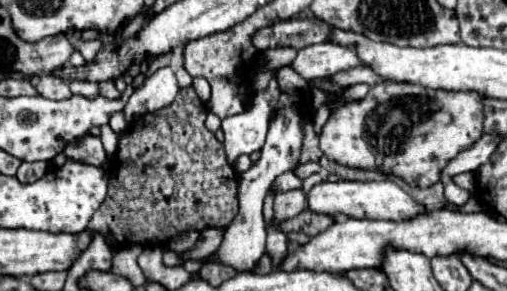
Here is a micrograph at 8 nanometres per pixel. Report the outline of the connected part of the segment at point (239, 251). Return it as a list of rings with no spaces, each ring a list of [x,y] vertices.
[[[282,94],[280,102],[274,110],[274,116],[270,120],[270,130],[266,136],[266,142],[262,146],[260,160],[256,160],[244,174],[240,174],[238,180],[238,202],[240,202],[240,212],[232,220],[228,228],[224,228],[224,240],[220,248],[208,258],[208,260],[218,260],[222,264],[232,266],[238,272],[250,272],[260,256],[266,252],[266,224],[262,216],[262,202],[272,186],[272,182],[284,174],[286,170],[294,170],[298,166],[298,156],[300,156],[300,146],[302,146],[302,124],[304,118],[296,106],[298,98]]]

